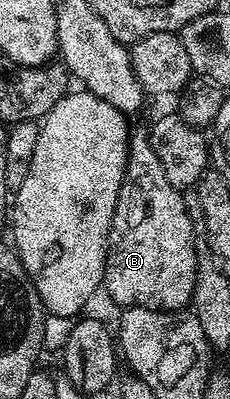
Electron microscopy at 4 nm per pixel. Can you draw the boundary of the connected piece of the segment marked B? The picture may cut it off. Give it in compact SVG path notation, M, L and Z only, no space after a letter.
M146 128L139 129L130 134L127 143L127 166L125 167L125 175L121 183L121 191L117 195L117 207L113 211L113 223L111 230L107 236L107 262L105 263L105 271L103 272L102 288L107 289L107 293L113 300L119 304L119 307L145 307L146 309L161 309L164 311L183 311L191 305L191 292L195 290L195 280L197 279L197 267L199 260L195 254L195 244L193 243L193 223L189 223L189 211L183 202L183 194L177 187L173 187L173 183L169 183L169 179L165 176L165 167L161 167L161 159L157 159L157 151L153 151L153 143L151 142L148 130Z

